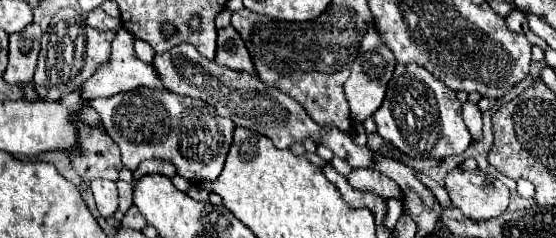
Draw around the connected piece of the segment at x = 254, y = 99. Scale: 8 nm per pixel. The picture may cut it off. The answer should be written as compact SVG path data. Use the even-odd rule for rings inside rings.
M180 44L168 50L168 54L156 56L154 68L158 70L158 74L162 74L162 82L166 82L166 90L176 92L180 96L206 100L208 104L216 106L216 112L220 116L230 118L236 126L244 126L258 134L268 136L278 148L290 148L290 144L298 140L304 142L306 138L312 138L316 144L328 146L338 158L346 160L352 168L374 168L374 152L370 148L356 146L352 136L338 132L334 126L332 130L320 128L314 120L308 118L308 114L296 100L282 94L280 90L268 88L256 74L230 70L226 66L216 64L214 60L206 60L190 44Z

